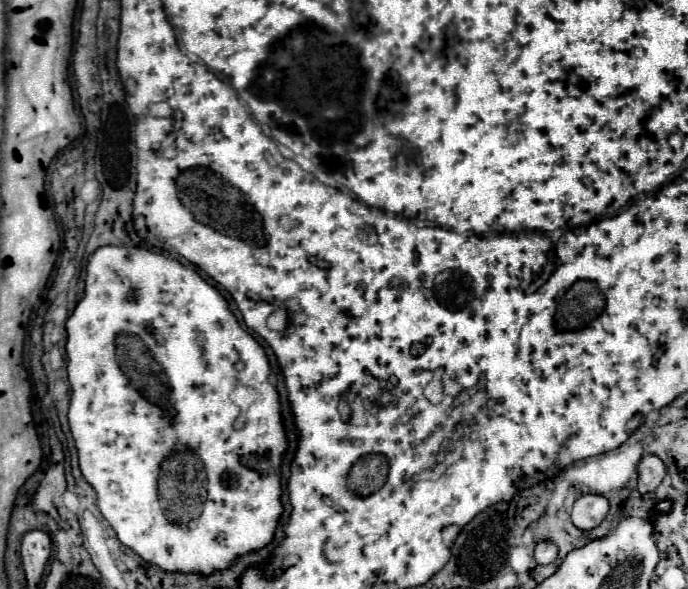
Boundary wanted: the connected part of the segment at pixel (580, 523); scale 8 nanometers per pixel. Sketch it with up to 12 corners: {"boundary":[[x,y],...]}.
{"boundary":[[585,494],[571,516],[577,528],[591,530],[609,512],[607,498]]}

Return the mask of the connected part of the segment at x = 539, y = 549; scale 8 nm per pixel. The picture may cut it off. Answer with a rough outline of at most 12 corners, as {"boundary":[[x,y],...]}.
{"boundary":[[551,542],[535,546],[535,560],[551,564],[557,560],[557,546]]}

